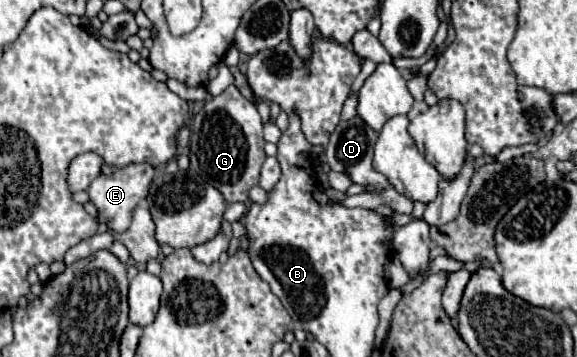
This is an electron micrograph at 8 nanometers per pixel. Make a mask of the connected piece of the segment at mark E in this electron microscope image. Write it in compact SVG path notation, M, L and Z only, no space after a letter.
M137 163L137 165L127 165L123 169L117 169L111 175L101 173L91 183L91 187L89 187L91 203L95 203L95 207L99 209L101 219L111 221L111 229L115 229L117 233L127 231L127 227L131 225L131 211L135 211L139 201L147 197L153 175L155 175L155 167L151 167L149 163Z

